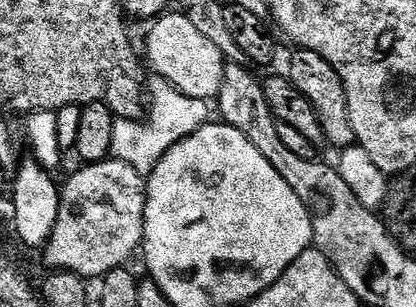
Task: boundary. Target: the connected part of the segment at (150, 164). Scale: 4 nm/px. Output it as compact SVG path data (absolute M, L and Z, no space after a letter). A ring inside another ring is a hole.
M152 76L146 82L145 89L149 94L149 112L144 121L116 118L113 129L111 157L114 160L129 163L138 173L147 175L163 158L165 151L181 139L193 135L202 125L208 124L208 102L198 101L189 95L179 93L164 77Z

